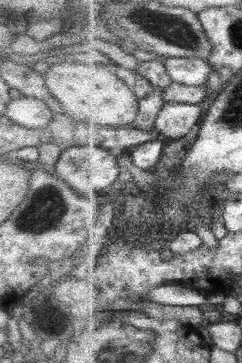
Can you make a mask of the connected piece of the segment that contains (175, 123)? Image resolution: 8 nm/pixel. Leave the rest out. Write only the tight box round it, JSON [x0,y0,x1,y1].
[155,102,202,142]

